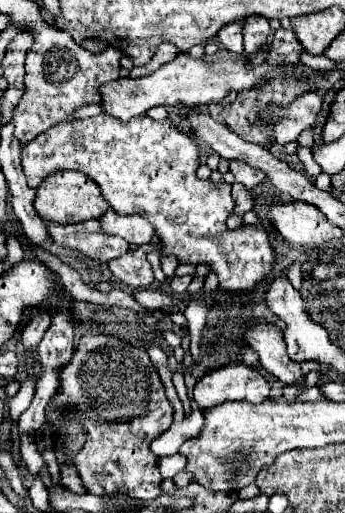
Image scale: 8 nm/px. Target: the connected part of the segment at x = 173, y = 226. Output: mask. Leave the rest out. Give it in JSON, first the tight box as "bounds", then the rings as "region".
{"bounds":[21,114,275,292],"region":[[[109,114],[91,116],[85,120],[69,120],[59,122],[39,134],[31,144],[25,144],[21,150],[21,164],[27,178],[27,186],[37,188],[47,176],[59,170],[77,170],[91,178],[99,188],[101,196],[109,202],[111,210],[117,214],[139,214],[147,218],[153,226],[161,244],[153,244],[153,248],[163,248],[163,254],[173,254],[181,262],[203,264],[207,262],[211,270],[219,276],[219,286],[231,292],[237,290],[251,290],[265,274],[273,268],[275,250],[269,242],[269,234],[263,226],[241,226],[237,230],[227,230],[225,220],[233,212],[233,198],[231,186],[225,182],[211,182],[199,180],[195,170],[199,166],[199,148],[197,140],[191,134],[181,134],[169,118],[165,120],[151,120],[149,116],[137,116],[129,124],[123,124]]]}

